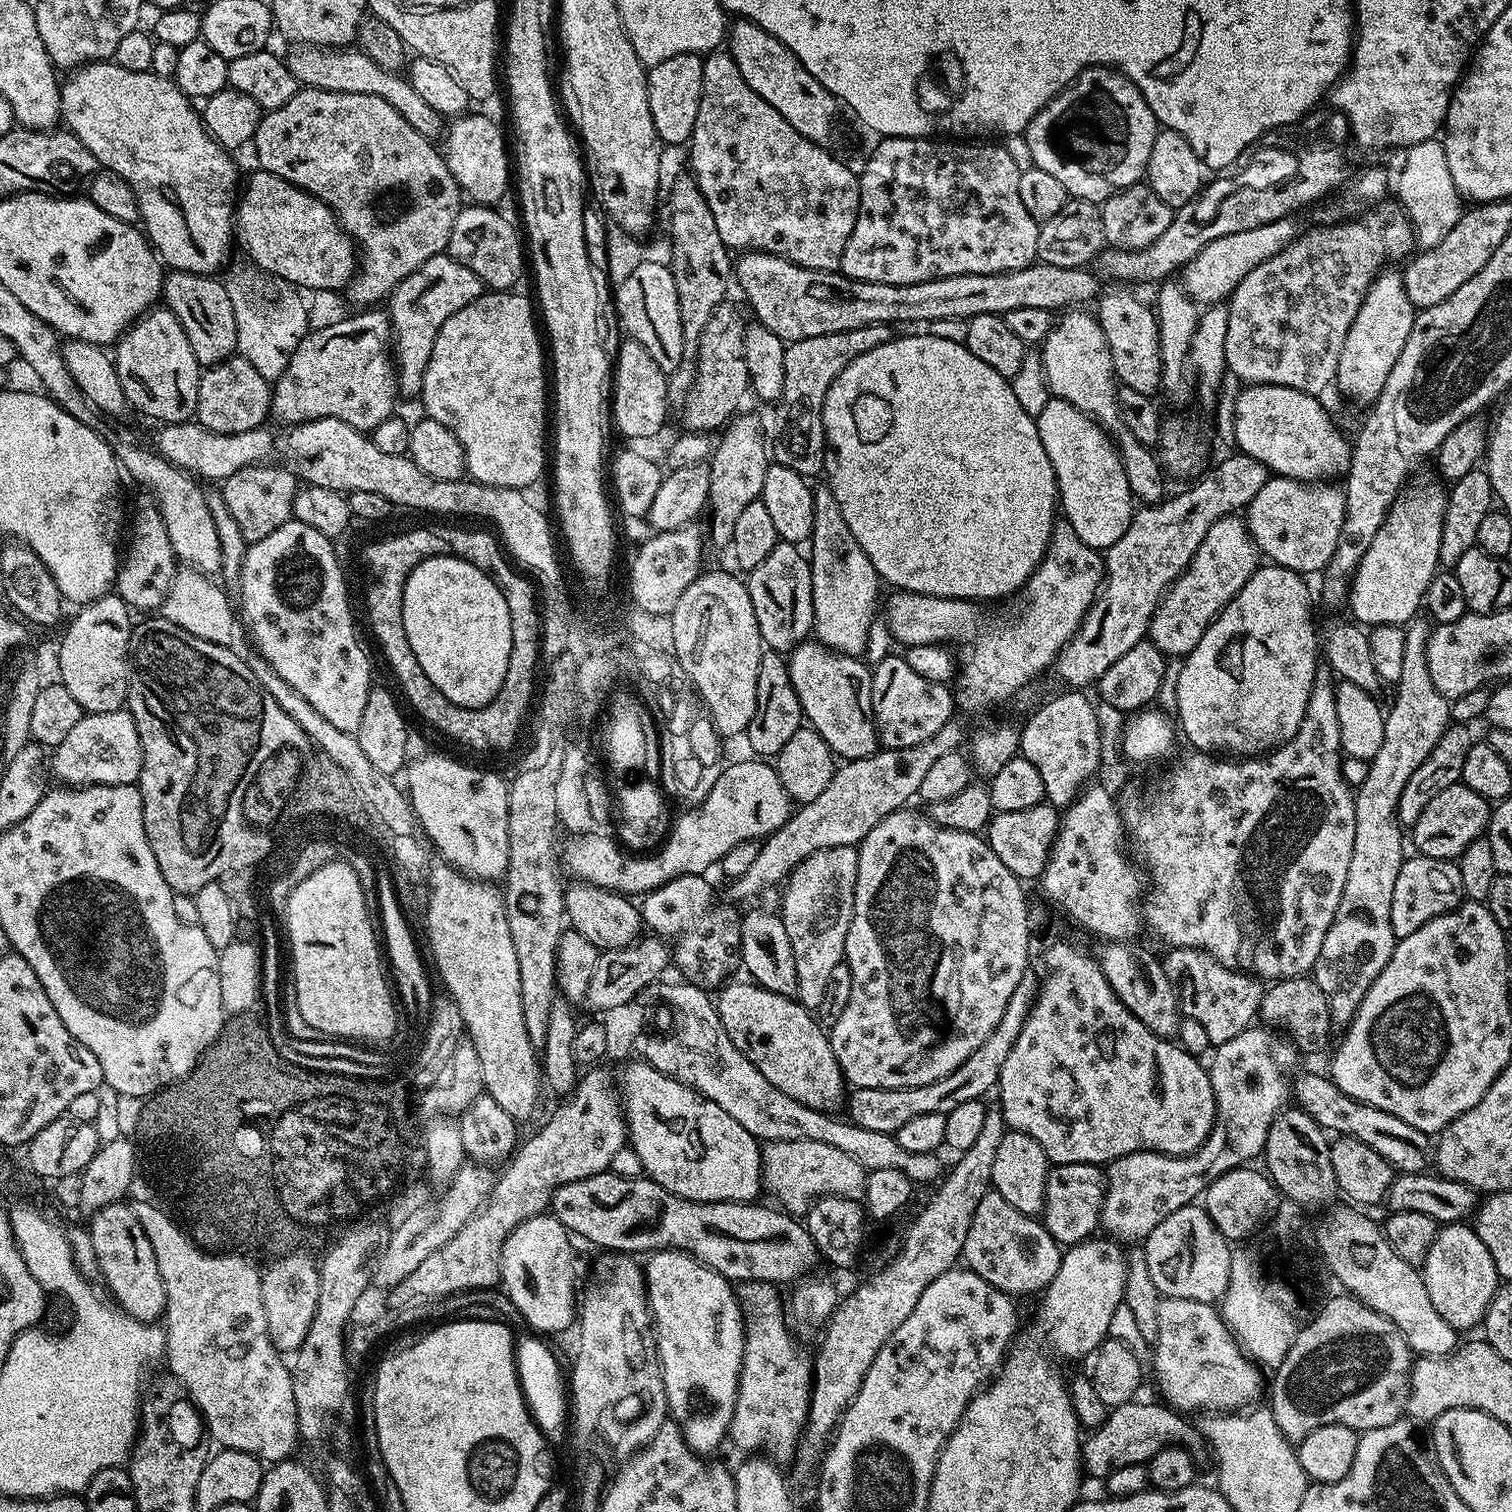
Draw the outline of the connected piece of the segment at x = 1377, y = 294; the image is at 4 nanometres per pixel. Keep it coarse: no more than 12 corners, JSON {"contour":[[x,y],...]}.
{"contour":[[1381,271],[1342,342],[1335,387],[1371,406],[1417,309]]}

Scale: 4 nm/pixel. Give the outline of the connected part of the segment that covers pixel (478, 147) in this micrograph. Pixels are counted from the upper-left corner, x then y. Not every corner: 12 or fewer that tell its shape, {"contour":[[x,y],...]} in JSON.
{"contour":[[457,116],[442,155],[469,201],[496,206],[510,152],[490,117]]}

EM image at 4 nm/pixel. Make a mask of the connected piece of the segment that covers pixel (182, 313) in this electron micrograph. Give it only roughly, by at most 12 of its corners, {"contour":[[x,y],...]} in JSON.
{"contour":[[169,271],[163,303],[202,366],[236,351],[223,279]]}

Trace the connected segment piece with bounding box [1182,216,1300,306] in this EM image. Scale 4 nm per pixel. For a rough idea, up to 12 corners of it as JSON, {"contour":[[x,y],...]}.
{"contour":[[1284,217],[1214,238],[1182,269],[1197,305],[1222,304],[1238,282],[1296,240]]}

